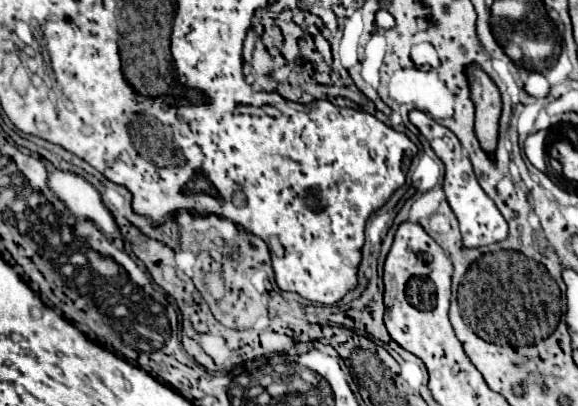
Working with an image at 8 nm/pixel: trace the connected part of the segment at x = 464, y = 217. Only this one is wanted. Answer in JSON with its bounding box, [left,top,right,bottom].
[409,109,509,247]

